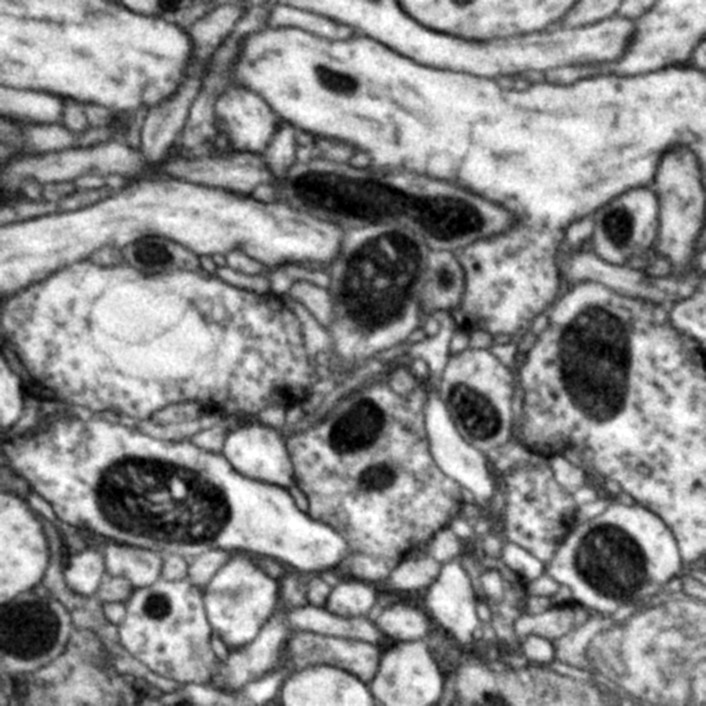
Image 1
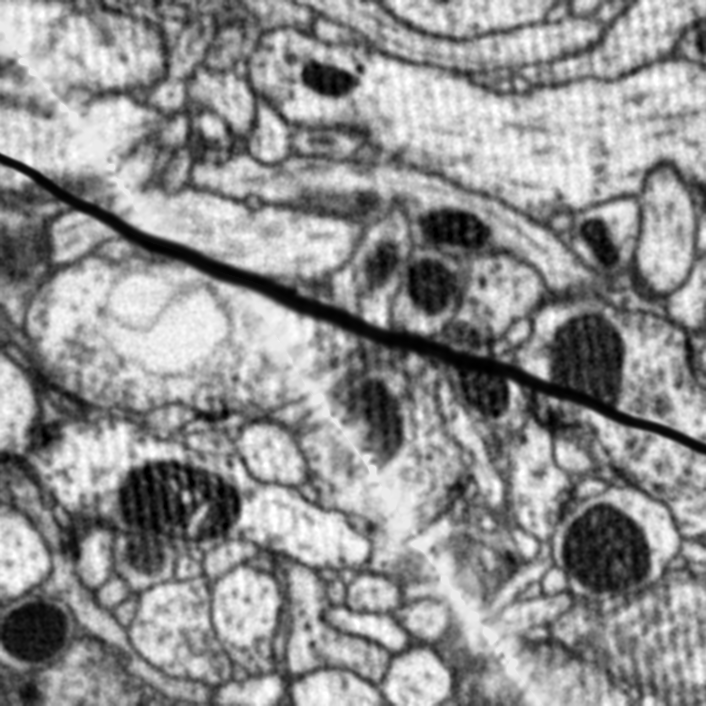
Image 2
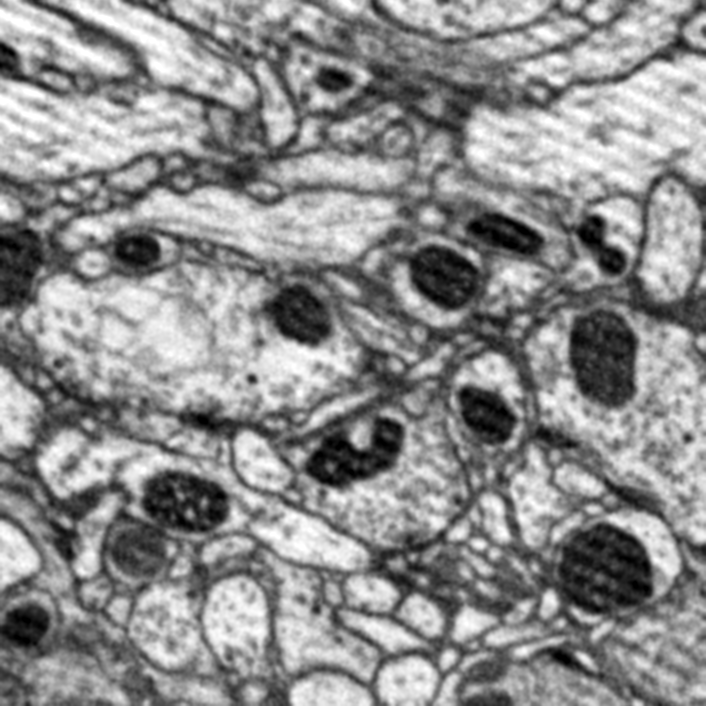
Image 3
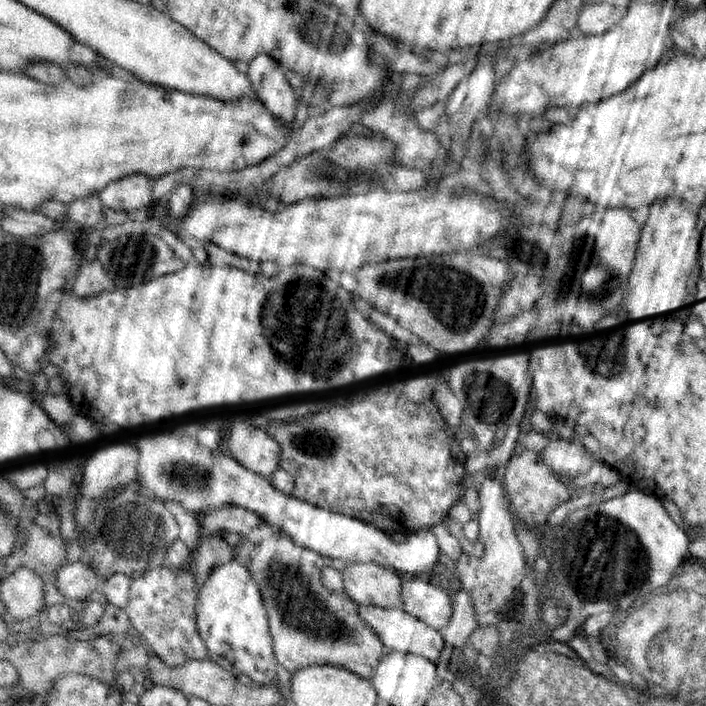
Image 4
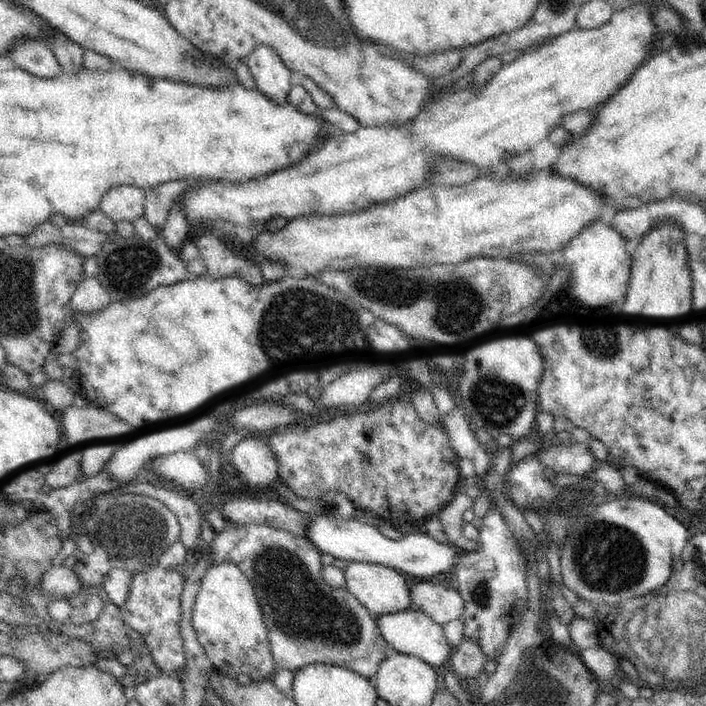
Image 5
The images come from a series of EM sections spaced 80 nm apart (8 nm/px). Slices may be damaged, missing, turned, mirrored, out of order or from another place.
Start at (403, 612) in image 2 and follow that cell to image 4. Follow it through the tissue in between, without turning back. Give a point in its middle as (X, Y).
(420, 599)

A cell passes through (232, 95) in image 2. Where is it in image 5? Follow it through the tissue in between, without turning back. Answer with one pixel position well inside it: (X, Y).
(141, 39)

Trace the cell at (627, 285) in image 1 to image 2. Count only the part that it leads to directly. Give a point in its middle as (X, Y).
(460, 223)

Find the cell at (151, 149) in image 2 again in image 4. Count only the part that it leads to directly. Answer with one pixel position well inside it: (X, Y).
(132, 193)

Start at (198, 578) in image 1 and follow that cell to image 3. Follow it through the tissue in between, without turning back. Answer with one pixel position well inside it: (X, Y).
(215, 553)

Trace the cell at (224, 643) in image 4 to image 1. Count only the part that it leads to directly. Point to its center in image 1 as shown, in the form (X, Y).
(241, 599)

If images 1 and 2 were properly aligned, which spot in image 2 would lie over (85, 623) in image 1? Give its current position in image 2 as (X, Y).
(93, 626)

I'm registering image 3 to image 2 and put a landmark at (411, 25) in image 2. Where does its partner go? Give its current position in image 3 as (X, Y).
(420, 26)

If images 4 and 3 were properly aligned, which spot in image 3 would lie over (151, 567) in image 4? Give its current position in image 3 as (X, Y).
(155, 583)

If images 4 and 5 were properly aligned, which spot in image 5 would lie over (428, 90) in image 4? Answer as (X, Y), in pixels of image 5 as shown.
(429, 92)

